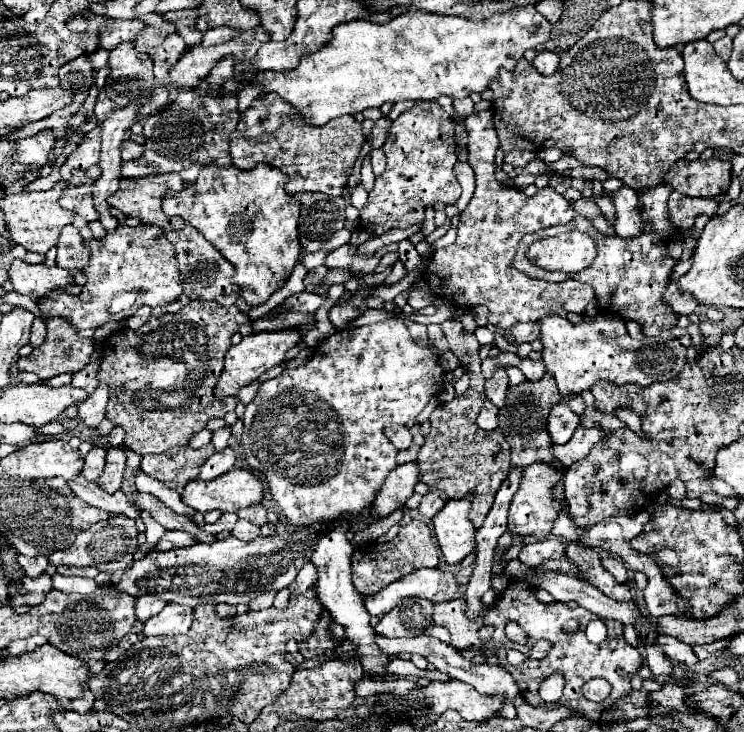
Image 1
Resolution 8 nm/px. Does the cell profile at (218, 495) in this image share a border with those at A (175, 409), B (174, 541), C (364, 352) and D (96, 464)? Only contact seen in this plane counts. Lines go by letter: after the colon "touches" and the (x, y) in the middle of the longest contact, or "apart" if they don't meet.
A: apart
B: apart
C: touches (252, 471)
D: apart

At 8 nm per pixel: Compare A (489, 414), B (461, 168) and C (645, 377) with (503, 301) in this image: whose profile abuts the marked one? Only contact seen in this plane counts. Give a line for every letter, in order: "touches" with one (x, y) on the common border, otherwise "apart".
A: apart
B: touches (474, 187)
C: touches (545, 316)

